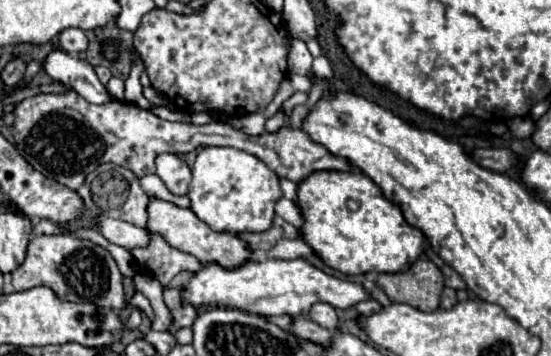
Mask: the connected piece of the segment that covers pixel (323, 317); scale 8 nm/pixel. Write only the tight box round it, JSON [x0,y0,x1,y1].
[308,303,338,331]

